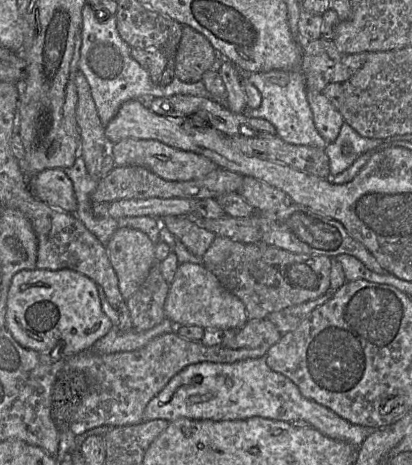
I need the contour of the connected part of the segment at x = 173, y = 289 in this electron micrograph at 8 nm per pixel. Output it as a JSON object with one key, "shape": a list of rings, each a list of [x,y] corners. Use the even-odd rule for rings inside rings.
{"shape":[[[182,263],[178,265],[164,306],[165,317],[176,327],[195,325],[204,329],[240,329],[248,321],[243,302],[228,289],[204,265]]]}

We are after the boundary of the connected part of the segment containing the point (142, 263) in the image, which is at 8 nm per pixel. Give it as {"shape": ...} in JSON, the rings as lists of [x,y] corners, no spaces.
{"shape":[[[120,227],[106,244],[124,300],[130,298],[157,263],[155,244],[141,230]]]}

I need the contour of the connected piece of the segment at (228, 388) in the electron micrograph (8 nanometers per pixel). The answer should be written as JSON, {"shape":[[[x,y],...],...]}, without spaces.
{"shape":[[[265,356],[234,363],[200,362],[189,365],[172,377],[167,385],[149,401],[143,414],[144,421],[164,419],[169,422],[178,418],[218,421],[245,420],[251,417],[263,417],[285,422],[305,420],[325,436],[346,442],[357,449],[369,435],[378,429],[351,424],[325,406],[305,398],[289,378],[273,371],[267,365]]]}

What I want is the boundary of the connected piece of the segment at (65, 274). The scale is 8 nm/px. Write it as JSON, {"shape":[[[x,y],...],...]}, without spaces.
{"shape":[[[24,269],[11,281],[6,306],[6,328],[23,347],[68,358],[91,349],[113,323],[101,306],[97,284],[72,269]]]}

